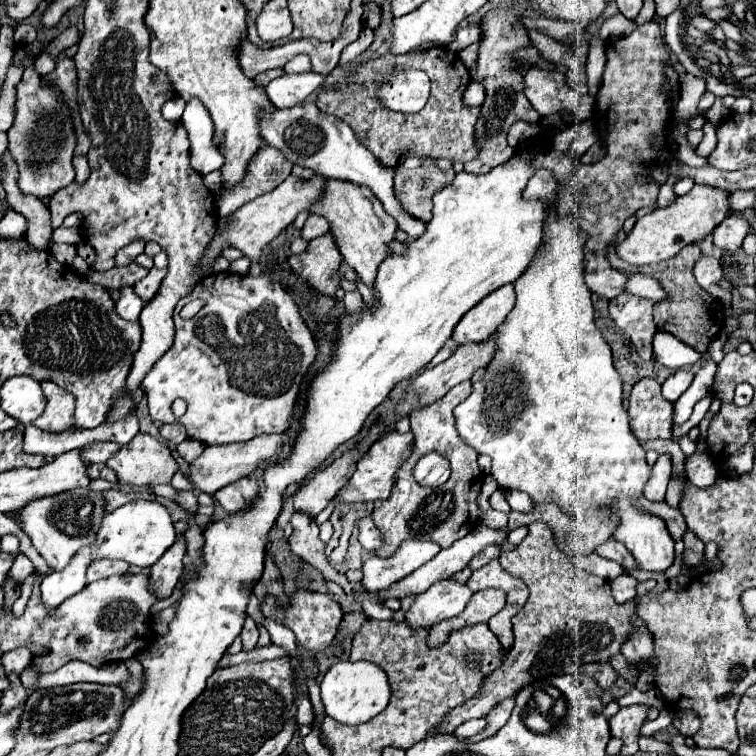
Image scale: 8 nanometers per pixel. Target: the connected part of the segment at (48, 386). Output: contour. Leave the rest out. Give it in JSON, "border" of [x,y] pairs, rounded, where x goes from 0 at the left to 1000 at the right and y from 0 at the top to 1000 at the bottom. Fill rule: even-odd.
{"border":[[[58,503],[56,505],[56,516],[61,524],[61,542],[58,548],[45,558],[45,563],[63,569],[63,571],[87,571],[87,569],[98,569],[101,563],[98,558],[98,526],[95,521],[71,508]]]}

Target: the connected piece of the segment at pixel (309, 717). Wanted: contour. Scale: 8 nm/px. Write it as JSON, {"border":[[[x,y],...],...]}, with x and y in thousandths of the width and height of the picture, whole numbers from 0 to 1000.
{"border":[[[392,921],[389,931],[392,931],[392,952],[394,952],[394,958],[407,958],[410,960],[415,955],[415,939],[413,939],[410,923],[407,921]]]}

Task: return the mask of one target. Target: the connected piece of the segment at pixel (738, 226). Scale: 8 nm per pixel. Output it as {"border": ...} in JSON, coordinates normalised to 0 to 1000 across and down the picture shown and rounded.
{"border":[[[963,286],[944,307],[944,323],[955,331],[966,331],[966,328],[981,328],[984,315],[992,307],[992,294],[987,288],[974,288],[974,286]]]}

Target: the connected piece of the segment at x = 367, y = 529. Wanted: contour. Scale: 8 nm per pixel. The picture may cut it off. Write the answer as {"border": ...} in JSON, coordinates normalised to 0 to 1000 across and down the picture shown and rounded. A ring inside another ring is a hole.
{"border":[[[484,683],[484,685],[479,685],[476,690],[474,690],[474,696],[476,696],[476,709],[474,709],[474,714],[476,714],[476,720],[481,722],[481,728],[487,728],[487,730],[497,730],[500,725],[503,725],[503,720],[505,720],[505,709],[503,709],[503,701],[495,696],[495,690],[492,690],[492,685],[489,683]]]}

